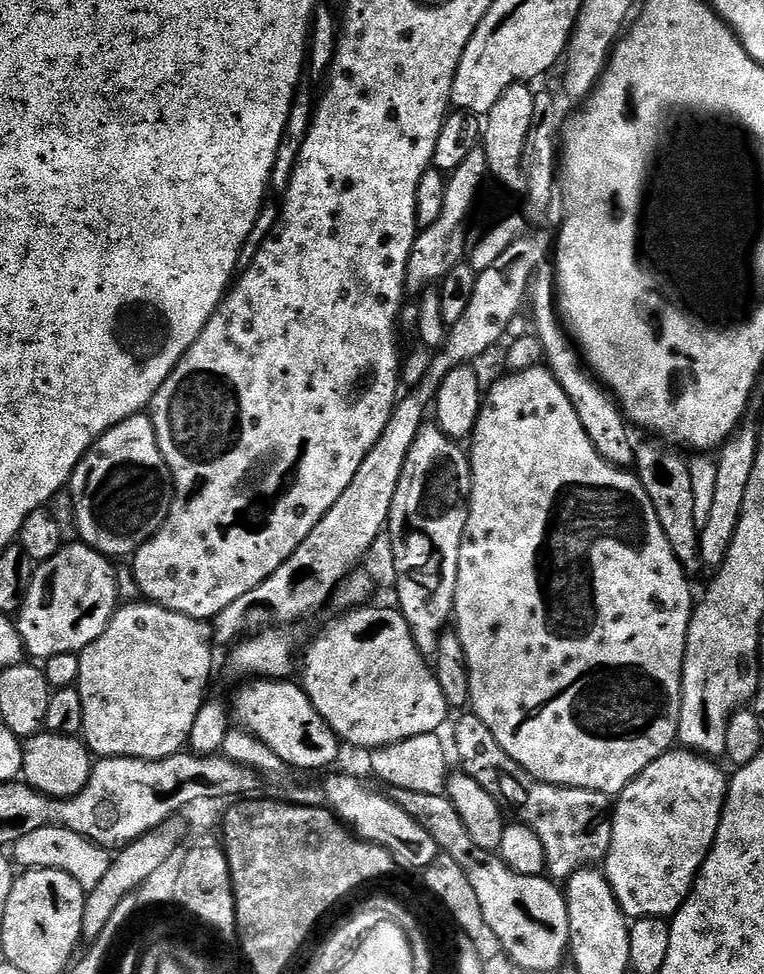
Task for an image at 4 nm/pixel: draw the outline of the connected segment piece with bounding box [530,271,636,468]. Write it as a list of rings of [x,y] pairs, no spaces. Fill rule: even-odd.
[[[541,271],[532,281],[530,289],[530,308],[532,316],[536,319],[535,339],[540,340],[546,359],[546,366],[559,382],[566,396],[570,398],[571,405],[581,419],[583,429],[594,443],[595,449],[602,458],[616,467],[631,467],[635,463],[636,446],[630,440],[630,426],[627,417],[619,408],[619,404],[612,394],[592,376],[583,366],[577,349],[571,344],[569,333],[558,315],[558,304],[554,299],[554,276],[551,271]],[[553,292],[553,300],[552,300]]]

